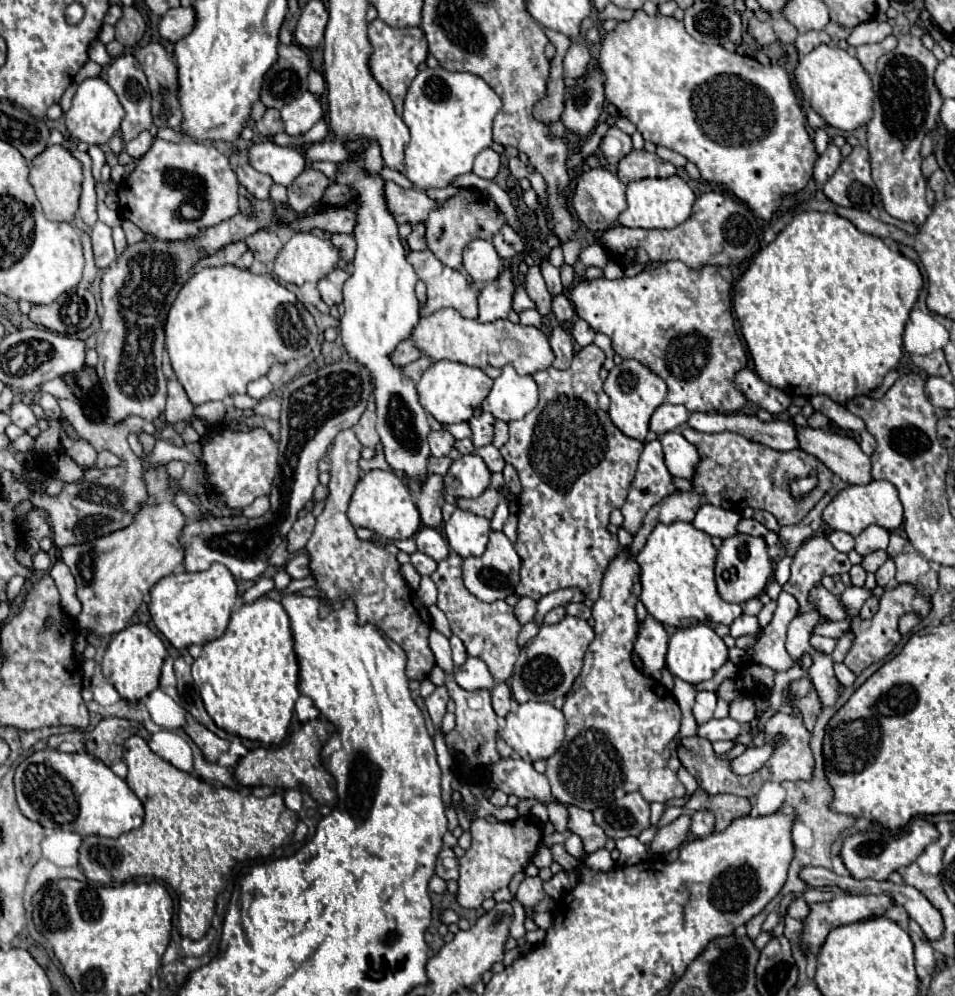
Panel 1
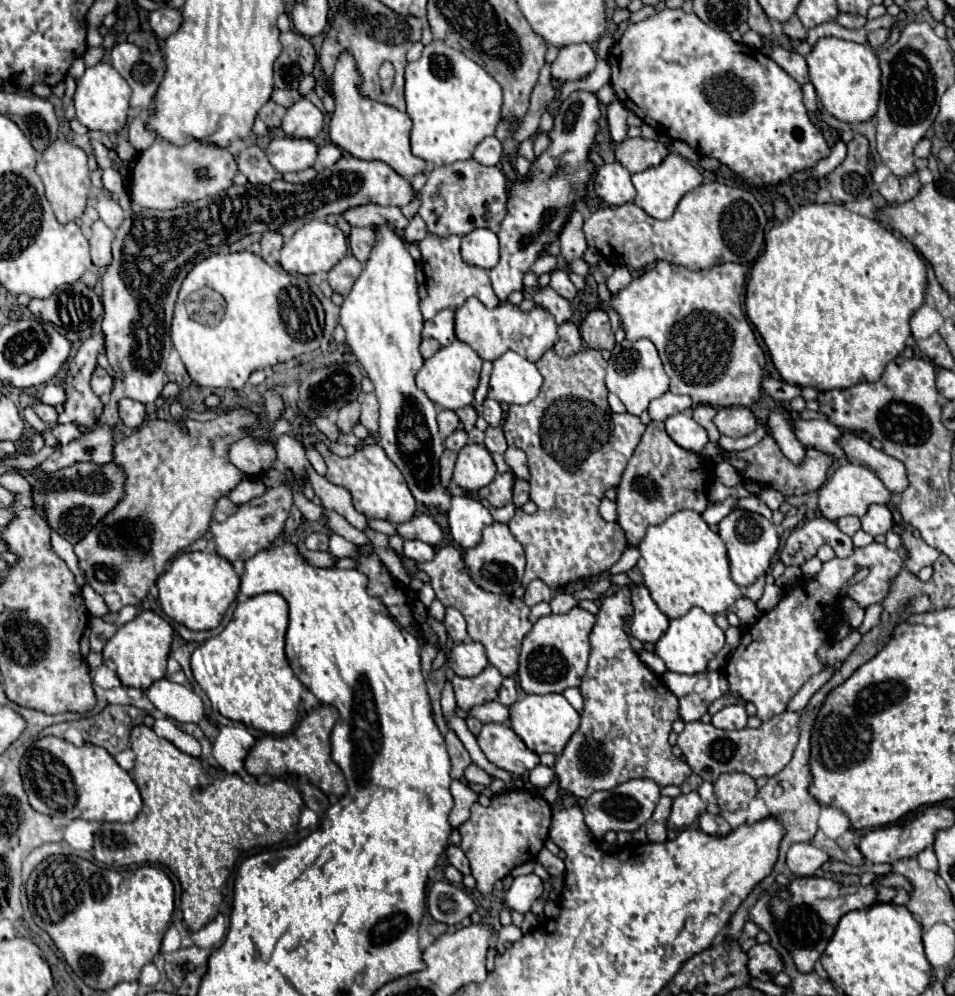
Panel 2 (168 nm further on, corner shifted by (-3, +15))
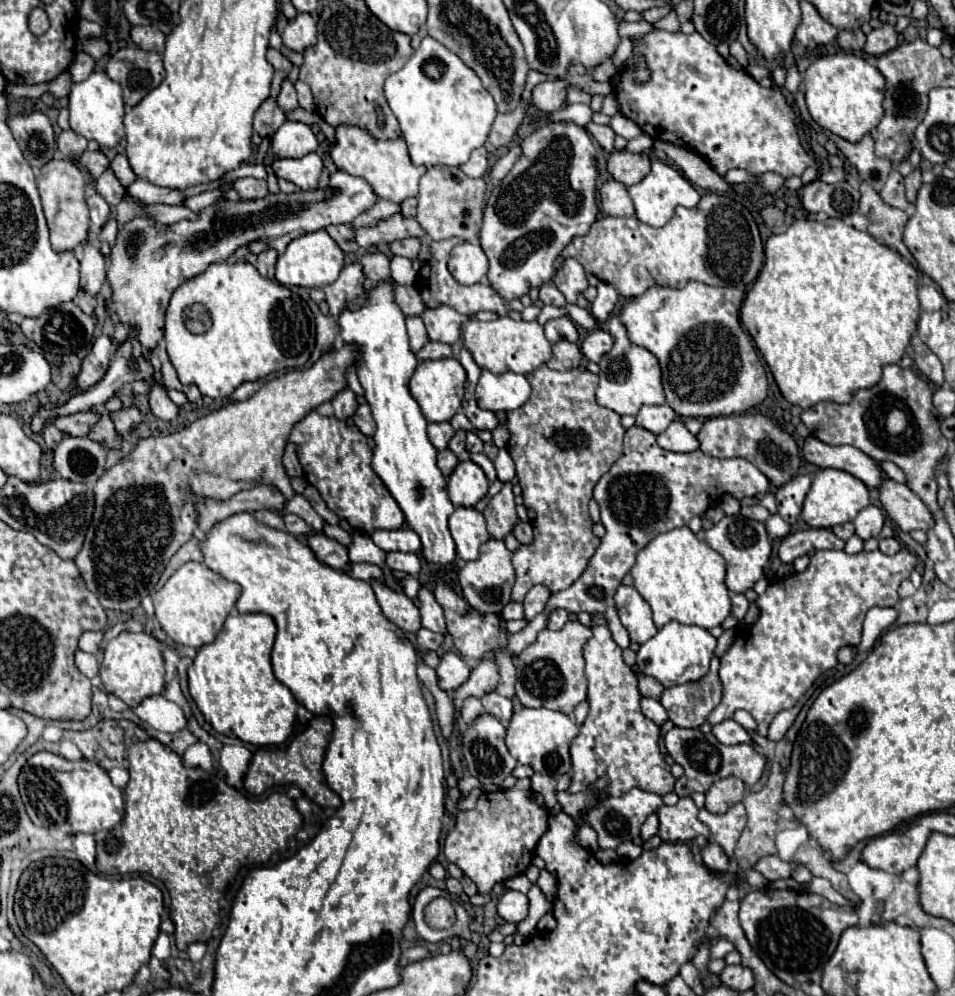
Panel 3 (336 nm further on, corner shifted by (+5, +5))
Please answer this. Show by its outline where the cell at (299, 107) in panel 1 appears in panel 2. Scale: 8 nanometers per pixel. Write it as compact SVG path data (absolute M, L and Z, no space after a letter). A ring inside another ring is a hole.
M306 96L292 104L282 118L282 130L292 138L316 138L322 130L324 114Z

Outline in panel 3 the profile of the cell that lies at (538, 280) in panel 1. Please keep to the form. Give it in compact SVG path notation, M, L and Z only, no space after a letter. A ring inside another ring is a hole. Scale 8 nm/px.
M562 316L562 318L556 318L556 320L548 320L544 324L544 330L546 330L546 338L556 344L560 340L568 340L568 342L578 342L578 330L574 326L574 322L568 318L568 316Z

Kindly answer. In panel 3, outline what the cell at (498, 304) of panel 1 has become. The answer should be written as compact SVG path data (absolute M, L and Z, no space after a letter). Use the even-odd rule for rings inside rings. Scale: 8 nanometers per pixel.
M550 122L526 136L520 148L522 154L508 176L492 188L480 228L480 246L490 260L488 282L504 300L550 282L554 260L576 236L588 234L598 216L596 148L586 128Z

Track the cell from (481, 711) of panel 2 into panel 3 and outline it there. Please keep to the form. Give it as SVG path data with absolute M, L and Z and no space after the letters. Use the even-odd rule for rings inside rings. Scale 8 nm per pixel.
M470 696L470 698L466 698L464 700L464 704L462 704L462 720L466 722L466 724L470 724L478 714L482 714L484 712L484 708L482 708L482 702L478 700L478 698L474 698L474 696Z

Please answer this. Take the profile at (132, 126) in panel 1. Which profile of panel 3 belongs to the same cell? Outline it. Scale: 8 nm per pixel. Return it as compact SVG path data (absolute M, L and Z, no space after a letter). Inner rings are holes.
M138 46L120 48L110 56L106 74L124 90L124 102L136 106L164 78L162 58Z

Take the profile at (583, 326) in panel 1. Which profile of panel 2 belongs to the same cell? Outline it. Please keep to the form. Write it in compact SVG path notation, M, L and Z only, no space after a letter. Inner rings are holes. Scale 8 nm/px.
M602 308L586 314L586 318L580 326L580 334L590 348L596 348L596 350L612 350L614 348L614 334L610 330L610 320Z

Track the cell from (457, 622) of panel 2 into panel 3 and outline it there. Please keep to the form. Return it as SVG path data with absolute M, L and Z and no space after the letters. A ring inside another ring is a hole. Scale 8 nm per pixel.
M420 586L418 592L418 600L420 600L420 618L422 618L422 626L432 630L432 632L440 632L446 634L446 620L444 620L444 612L442 606L436 602L434 594L426 588Z

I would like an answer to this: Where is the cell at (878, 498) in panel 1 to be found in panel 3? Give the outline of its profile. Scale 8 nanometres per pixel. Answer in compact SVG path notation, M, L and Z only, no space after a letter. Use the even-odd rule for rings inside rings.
M824 468L818 470L818 474L812 480L812 486L806 494L800 518L812 526L812 528L832 528L842 522L852 522L856 514L870 504L870 492L868 488L854 478L852 474L844 470L834 470L834 468Z

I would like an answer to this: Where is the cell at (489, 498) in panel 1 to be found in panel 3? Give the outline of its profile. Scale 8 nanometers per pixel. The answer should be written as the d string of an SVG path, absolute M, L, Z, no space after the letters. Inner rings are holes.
M506 482L504 488L486 504L484 518L488 522L490 536L496 540L504 540L514 530L518 524L518 514L510 482Z

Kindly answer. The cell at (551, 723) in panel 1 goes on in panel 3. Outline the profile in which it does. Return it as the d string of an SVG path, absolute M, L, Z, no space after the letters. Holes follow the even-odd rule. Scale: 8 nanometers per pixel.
M522 708L520 712L514 712L508 724L506 746L520 764L530 766L534 772L560 778L562 774L572 770L570 742L576 736L578 736L578 726L572 722L570 716L548 708Z

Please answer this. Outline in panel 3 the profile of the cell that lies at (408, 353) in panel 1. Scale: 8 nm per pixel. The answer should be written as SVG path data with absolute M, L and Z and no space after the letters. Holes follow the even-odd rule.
M440 304L438 308L428 308L422 314L424 326L428 330L430 340L444 342L444 344L456 344L462 338L460 326L470 320L470 316L456 312L452 306Z

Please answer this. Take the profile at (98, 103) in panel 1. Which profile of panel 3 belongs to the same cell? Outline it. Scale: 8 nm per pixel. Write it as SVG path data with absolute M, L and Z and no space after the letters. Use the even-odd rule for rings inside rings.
M92 72L86 80L72 84L70 90L70 128L86 140L96 140L100 146L114 148L124 138L124 100L122 86L110 80L106 72Z

